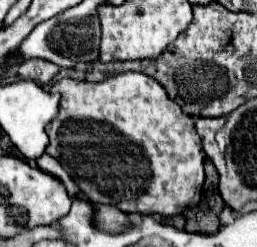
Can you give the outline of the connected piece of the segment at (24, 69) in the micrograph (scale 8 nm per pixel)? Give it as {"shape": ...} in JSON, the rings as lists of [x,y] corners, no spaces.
{"shape":[[[31,58],[19,64],[19,78],[27,78],[39,84],[49,84],[53,80],[53,76],[57,75],[59,68],[51,62],[38,58]]]}

